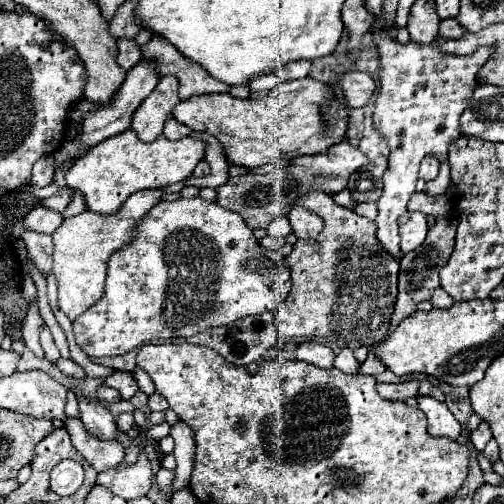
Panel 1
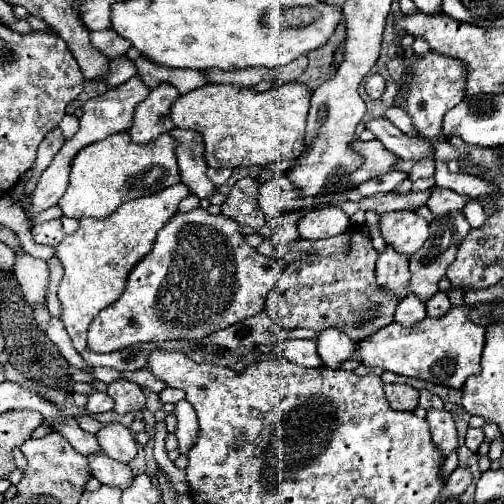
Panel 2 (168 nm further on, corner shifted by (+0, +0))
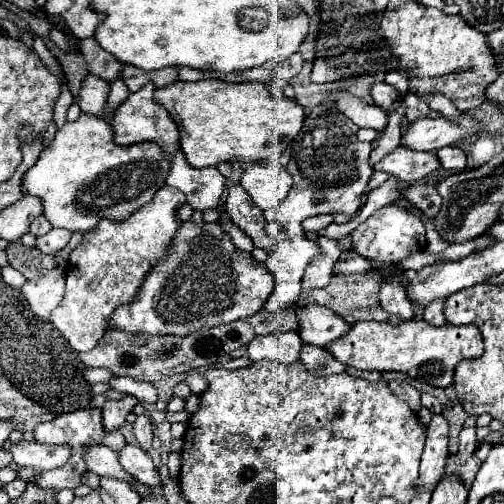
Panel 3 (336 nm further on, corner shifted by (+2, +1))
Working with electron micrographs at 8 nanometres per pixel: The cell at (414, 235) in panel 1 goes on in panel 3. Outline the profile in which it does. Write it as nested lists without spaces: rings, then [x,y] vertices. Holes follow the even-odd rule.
[[[386,205],[378,209],[374,215],[370,215],[364,223],[360,223],[350,233],[350,249],[358,253],[364,259],[380,261],[380,263],[398,263],[422,249],[426,249],[426,229],[420,217],[412,215],[406,209],[400,209],[396,205]]]

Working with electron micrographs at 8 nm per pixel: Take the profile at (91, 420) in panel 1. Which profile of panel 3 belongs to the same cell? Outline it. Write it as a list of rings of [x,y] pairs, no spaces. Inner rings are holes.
[[[126,445],[124,451],[118,453],[120,455],[120,463],[122,467],[132,473],[140,483],[150,485],[150,487],[158,487],[160,485],[160,473],[152,463],[152,457],[138,445]]]

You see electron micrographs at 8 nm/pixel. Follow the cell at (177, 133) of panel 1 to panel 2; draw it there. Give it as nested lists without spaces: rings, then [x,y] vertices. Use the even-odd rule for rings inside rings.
[[[174,128],[170,132],[176,140],[180,140],[180,150],[176,150],[182,182],[196,194],[198,198],[208,198],[216,190],[216,186],[206,178],[206,160],[204,160],[204,142],[202,134],[194,130]]]

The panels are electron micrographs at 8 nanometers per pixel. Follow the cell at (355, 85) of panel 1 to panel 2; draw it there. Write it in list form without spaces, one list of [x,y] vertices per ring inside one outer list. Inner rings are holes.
[[[380,74],[368,76],[366,82],[364,82],[364,90],[372,100],[378,100],[382,96],[382,92],[384,92],[384,78]]]

